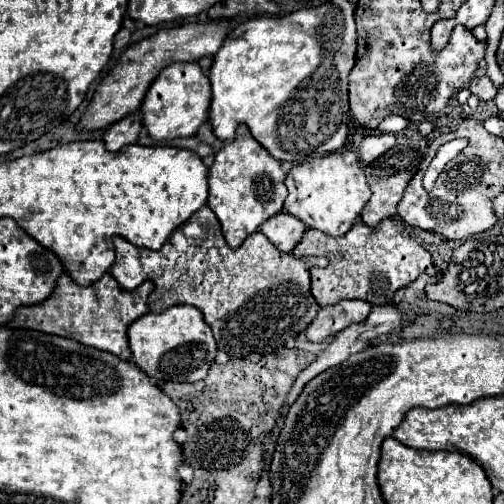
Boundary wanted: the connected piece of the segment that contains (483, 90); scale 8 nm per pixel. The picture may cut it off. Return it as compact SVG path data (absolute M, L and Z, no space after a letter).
M485 75L485 77L473 77L473 81L471 81L471 85L469 85L469 91L473 93L473 95L477 95L479 99L483 99L483 101L489 101L489 99L495 99L495 95L497 95L497 87L493 85L493 81Z

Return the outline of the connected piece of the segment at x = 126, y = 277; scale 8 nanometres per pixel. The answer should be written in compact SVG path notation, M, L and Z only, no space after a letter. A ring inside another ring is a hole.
M205 205L199 209L199 239L187 239L183 229L175 229L169 241L159 249L143 249L137 245L131 245L129 241L121 237L113 237L115 243L115 263L111 267L111 275L117 279L117 283L123 289L135 289L139 287L145 279L155 283L155 291L151 293L153 303L149 303L149 309L153 313L161 313L173 305L189 303L195 305L197 309L203 311L205 321L211 325L217 347L231 357L245 357L245 359L259 359L261 355L269 355L275 349L287 347L285 343L305 331L309 323L313 323L317 311L321 309L319 303L311 295L311 275L309 269L317 263L327 263L325 257L293 257L291 253L279 253L277 247L269 243L269 239L261 233L255 231L251 233L245 243L237 249L227 247L219 221L215 219L215 213Z

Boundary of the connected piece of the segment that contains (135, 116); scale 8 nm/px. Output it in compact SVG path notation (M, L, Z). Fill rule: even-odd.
M135 111L131 115L127 115L125 119L113 123L111 127L107 127L103 143L109 151L121 151L123 147L137 141L141 129L143 129L143 119L141 119L141 113Z

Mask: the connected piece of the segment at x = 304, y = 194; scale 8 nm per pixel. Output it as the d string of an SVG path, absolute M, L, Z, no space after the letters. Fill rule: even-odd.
M335 151L331 155L325 155L325 157L307 161L307 163L299 163L287 173L285 185L287 185L287 191L289 191L289 195L285 199L285 211L291 213L293 217L301 219L307 227L319 229L319 231L323 231L331 237L345 235L355 225L355 221L361 215L361 209L365 207L365 203L371 197L371 189L369 189L369 183L365 179L365 171L361 169L353 151Z

